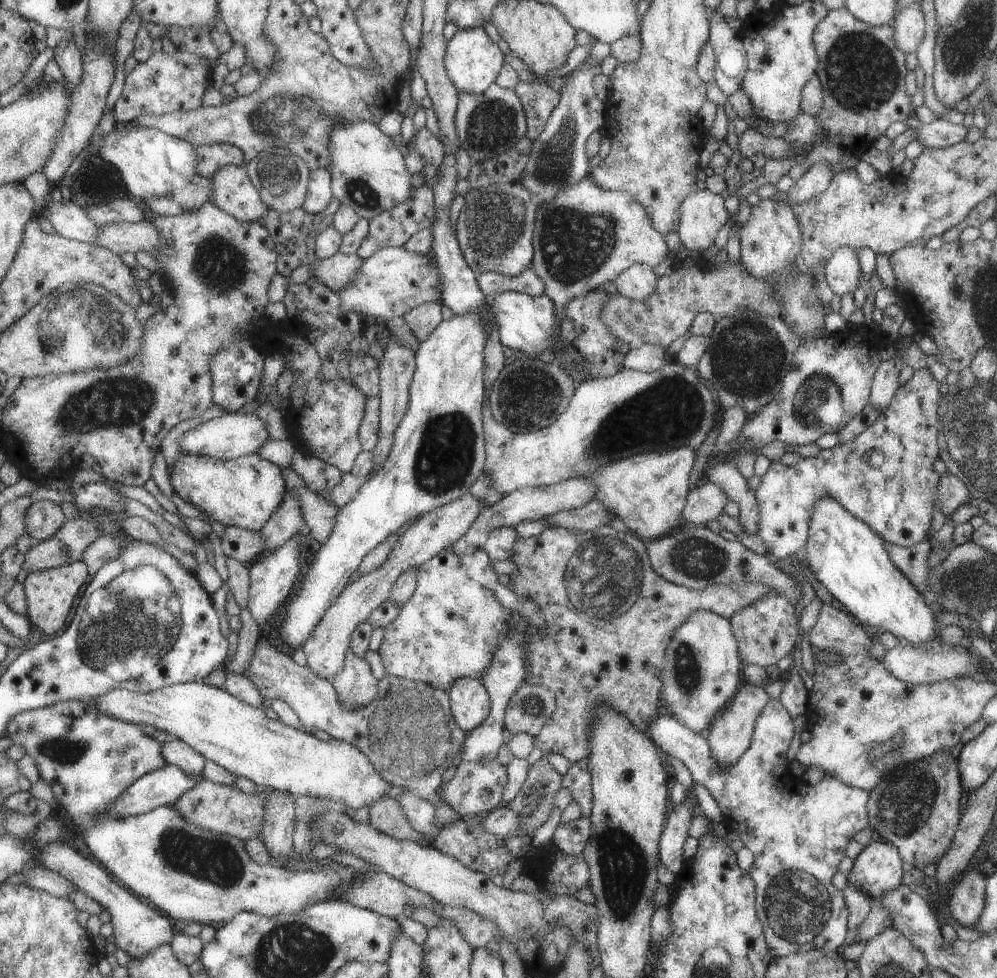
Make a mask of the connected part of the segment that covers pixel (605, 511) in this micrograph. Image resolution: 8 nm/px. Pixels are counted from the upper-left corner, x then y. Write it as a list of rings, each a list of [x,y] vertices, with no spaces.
[[[593,499],[585,502],[585,506],[577,510],[559,510],[544,519],[545,522],[549,522],[549,526],[583,532],[607,526],[614,517],[615,514],[609,508],[605,508],[605,504]]]

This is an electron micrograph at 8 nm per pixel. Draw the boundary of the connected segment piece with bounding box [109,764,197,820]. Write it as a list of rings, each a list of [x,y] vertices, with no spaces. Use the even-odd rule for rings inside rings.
[[[165,764],[163,768],[144,774],[121,792],[119,800],[109,808],[111,820],[142,815],[163,805],[170,805],[196,784],[187,772],[177,766]]]

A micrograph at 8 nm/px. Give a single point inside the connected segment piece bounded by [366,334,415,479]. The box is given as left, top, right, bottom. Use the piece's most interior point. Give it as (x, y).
(395, 368)

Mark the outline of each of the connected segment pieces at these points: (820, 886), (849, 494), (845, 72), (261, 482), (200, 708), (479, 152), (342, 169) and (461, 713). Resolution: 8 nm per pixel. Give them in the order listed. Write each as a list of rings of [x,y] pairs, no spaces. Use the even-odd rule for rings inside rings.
[[[769,697],[767,704],[755,720],[749,748],[731,766],[719,768],[709,752],[709,742],[704,735],[683,726],[677,719],[661,714],[655,716],[647,728],[649,740],[661,752],[681,760],[689,770],[695,784],[703,786],[711,795],[727,830],[735,830],[742,843],[754,854],[748,874],[756,888],[756,917],[763,925],[765,944],[772,957],[804,953],[814,948],[826,953],[837,952],[844,944],[848,930],[848,905],[844,893],[837,889],[831,878],[844,858],[845,847],[853,834],[868,826],[868,792],[843,784],[833,776],[823,775],[816,784],[809,784],[789,773],[785,752],[793,738],[793,724],[779,699]]]
[[[927,367],[914,370],[913,376],[899,385],[889,404],[878,412],[875,422],[857,434],[853,440],[821,449],[815,456],[802,458],[794,466],[785,466],[778,461],[771,461],[761,482],[755,489],[755,502],[759,510],[757,518],[757,536],[763,540],[765,550],[779,559],[796,556],[803,552],[807,540],[806,521],[813,512],[817,498],[831,496],[857,520],[865,522],[883,541],[893,546],[912,547],[921,541],[929,540],[927,532],[931,526],[933,500],[936,500],[939,474],[931,468],[937,458],[937,408],[940,408],[937,381],[933,379]]]
[[[843,7],[829,10],[816,25],[812,42],[817,56],[814,74],[823,90],[821,109],[813,117],[821,130],[821,141],[833,143],[851,154],[863,154],[893,128],[893,124],[913,124],[917,104],[909,92],[909,64],[898,47],[890,25],[873,27],[853,17]]]
[[[179,453],[178,459],[167,472],[173,493],[208,518],[225,527],[257,532],[280,506],[287,489],[280,468],[259,456],[259,453],[227,460]]]
[[[193,681],[172,684],[146,693],[125,689],[111,690],[92,700],[101,714],[115,716],[131,724],[150,724],[155,731],[167,732],[170,738],[181,739],[205,760],[215,762],[236,777],[249,778],[258,789],[281,790],[295,796],[327,798],[336,808],[343,806],[348,812],[361,806],[371,808],[385,796],[399,796],[400,790],[394,790],[391,784],[387,784],[373,768],[368,757],[349,742],[335,738],[323,741],[285,725],[278,719],[269,719],[265,717],[261,708],[253,708],[244,701],[237,700],[232,694],[225,692],[223,687],[218,689],[201,681]]]
[[[491,84],[480,94],[458,93],[454,113],[454,130],[459,147],[469,155],[472,163],[493,159],[495,155],[508,152],[523,139],[527,121],[523,118],[523,106],[511,90]]]
[[[366,121],[344,123],[334,127],[328,139],[332,164],[327,170],[330,173],[332,199],[351,208],[358,219],[369,222],[412,196],[412,174],[405,170],[400,147],[389,136],[382,134],[376,125]]]
[[[460,677],[453,680],[447,693],[459,728],[465,732],[471,732],[485,720],[491,701],[488,690],[483,684],[480,684],[480,681],[471,677]]]

